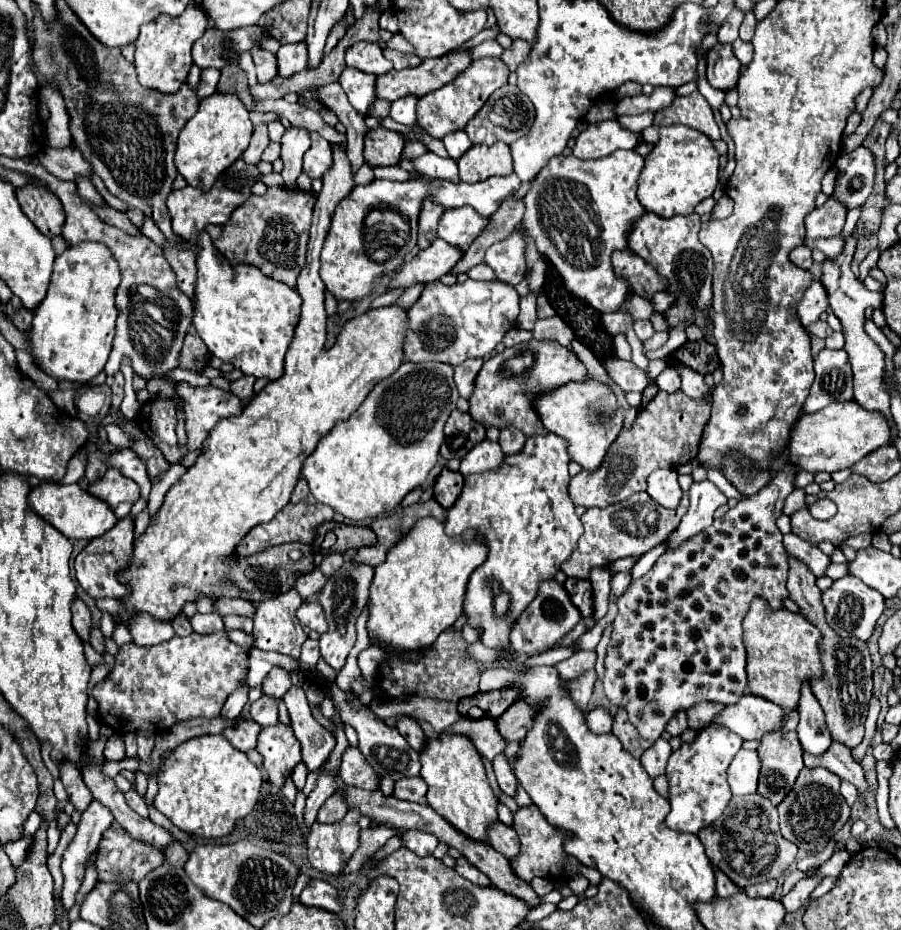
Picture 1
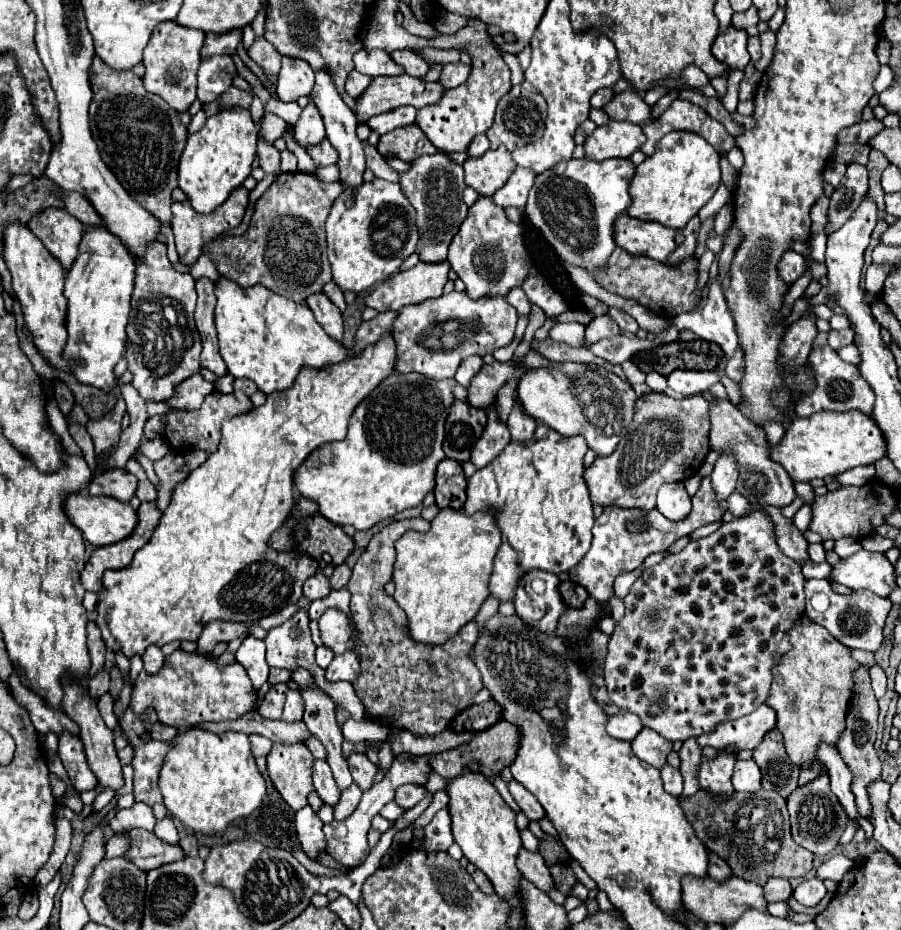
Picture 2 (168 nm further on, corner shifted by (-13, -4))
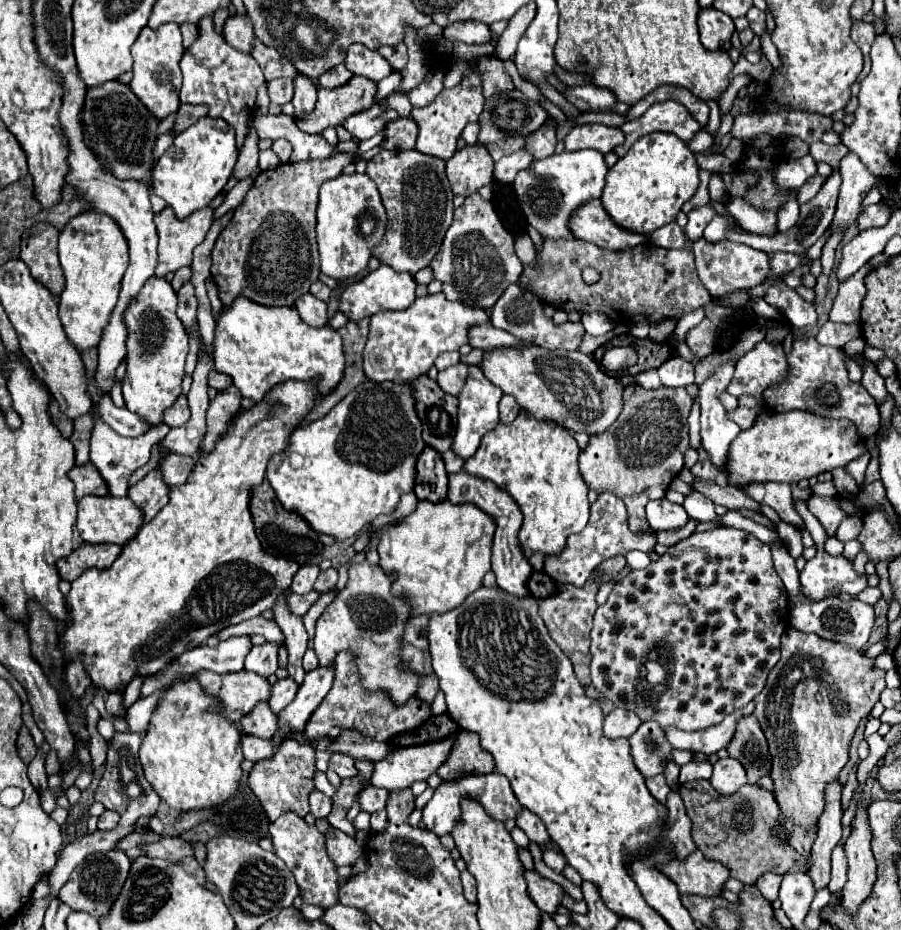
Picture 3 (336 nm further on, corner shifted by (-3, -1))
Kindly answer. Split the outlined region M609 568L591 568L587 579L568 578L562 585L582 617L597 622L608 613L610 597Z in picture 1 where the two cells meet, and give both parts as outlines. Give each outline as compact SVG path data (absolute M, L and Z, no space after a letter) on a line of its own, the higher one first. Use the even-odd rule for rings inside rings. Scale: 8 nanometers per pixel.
M591 568L588 577L593 586L595 622L602 619L602 617L608 613L611 579L611 573L609 570L609 568Z
M568 578L563 584L582 617L594 619L593 586L589 579Z

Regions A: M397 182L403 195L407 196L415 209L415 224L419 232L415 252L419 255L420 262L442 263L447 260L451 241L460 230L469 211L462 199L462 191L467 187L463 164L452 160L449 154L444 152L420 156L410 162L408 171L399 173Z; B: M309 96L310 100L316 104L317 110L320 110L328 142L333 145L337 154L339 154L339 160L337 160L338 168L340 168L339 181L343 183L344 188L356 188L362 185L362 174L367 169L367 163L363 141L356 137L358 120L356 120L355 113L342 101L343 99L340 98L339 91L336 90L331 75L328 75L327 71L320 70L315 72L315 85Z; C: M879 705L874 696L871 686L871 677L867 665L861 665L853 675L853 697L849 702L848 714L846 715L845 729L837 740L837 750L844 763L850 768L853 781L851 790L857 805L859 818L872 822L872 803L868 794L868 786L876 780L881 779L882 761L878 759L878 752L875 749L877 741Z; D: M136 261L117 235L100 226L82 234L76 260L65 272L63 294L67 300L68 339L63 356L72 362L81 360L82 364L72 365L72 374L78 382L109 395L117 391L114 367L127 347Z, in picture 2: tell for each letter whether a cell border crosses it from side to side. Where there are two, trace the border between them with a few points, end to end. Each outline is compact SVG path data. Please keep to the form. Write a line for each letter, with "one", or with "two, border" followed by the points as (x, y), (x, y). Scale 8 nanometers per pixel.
A: one
B: one
C: one
D: one

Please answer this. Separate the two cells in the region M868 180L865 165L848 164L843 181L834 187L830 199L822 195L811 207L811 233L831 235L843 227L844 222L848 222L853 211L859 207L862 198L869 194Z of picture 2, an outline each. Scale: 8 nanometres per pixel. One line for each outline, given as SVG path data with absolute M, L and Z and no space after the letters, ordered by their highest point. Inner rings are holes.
M859 163L847 165L843 181L834 187L834 192L829 199L825 235L831 235L843 227L844 222L851 219L853 211L859 207L862 198L869 194L868 180L865 165Z
M825 195L819 197L816 204L811 207L810 220L812 221L811 233L824 234L824 228L827 228L827 211L829 207L829 198Z

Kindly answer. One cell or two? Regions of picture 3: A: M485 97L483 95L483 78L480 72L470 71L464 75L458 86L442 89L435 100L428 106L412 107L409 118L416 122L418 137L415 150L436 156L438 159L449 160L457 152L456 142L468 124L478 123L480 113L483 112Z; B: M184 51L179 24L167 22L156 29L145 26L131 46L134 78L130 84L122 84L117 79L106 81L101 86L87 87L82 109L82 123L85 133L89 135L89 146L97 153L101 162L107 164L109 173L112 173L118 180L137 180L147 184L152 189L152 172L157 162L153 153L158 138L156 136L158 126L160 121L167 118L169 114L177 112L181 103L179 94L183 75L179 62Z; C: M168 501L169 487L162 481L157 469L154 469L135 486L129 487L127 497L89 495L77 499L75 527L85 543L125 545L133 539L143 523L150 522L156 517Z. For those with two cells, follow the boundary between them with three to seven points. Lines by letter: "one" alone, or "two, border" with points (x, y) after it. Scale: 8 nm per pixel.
A: one
B: two, border (129, 84), (129, 87), (139, 99), (160, 120)
C: two, border (126, 497), (141, 511), (143, 522)

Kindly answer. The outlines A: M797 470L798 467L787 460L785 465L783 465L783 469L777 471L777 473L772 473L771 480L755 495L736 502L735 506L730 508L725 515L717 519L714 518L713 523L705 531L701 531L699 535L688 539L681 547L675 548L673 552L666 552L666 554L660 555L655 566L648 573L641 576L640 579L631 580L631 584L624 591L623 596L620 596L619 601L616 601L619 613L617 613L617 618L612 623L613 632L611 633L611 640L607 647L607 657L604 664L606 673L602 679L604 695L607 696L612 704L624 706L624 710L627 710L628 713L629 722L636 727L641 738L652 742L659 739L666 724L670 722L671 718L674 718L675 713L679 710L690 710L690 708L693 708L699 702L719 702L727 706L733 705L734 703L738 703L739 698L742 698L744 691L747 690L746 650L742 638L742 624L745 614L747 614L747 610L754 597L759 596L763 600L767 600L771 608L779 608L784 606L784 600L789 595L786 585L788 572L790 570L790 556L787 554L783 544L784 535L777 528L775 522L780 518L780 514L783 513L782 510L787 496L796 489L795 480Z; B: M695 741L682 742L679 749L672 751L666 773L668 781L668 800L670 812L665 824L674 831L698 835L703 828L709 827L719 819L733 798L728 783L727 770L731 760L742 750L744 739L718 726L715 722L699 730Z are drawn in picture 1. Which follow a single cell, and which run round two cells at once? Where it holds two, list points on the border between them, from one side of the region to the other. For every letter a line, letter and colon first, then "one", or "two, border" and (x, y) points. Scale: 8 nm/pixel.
A: one
B: one

